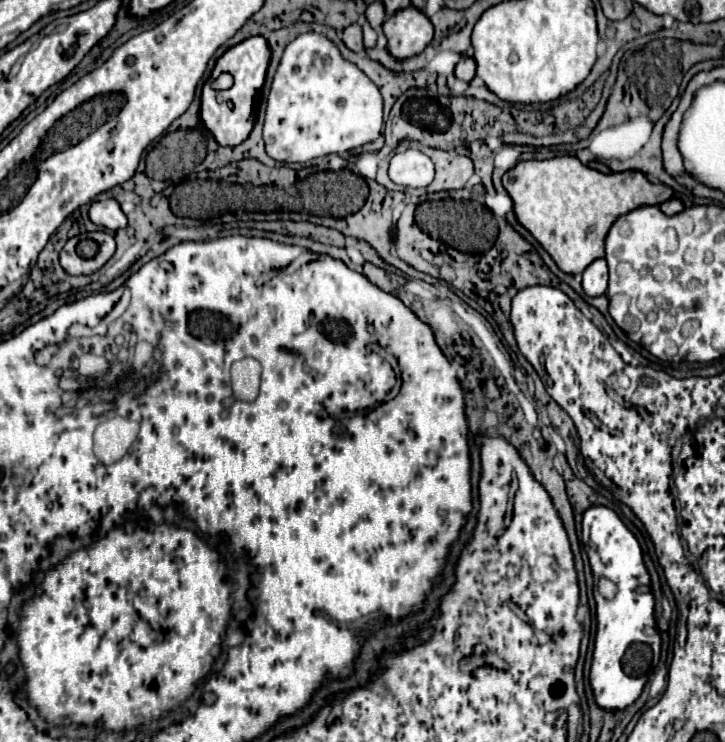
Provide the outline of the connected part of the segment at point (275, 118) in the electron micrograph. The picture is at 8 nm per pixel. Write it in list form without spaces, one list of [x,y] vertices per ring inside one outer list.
[[[306,32],[288,44],[272,82],[264,122],[266,152],[274,160],[306,162],[328,154],[342,154],[346,150],[374,142],[380,136],[382,124],[382,96],[378,86],[356,64],[344,60],[338,46],[330,38],[318,32]]]

